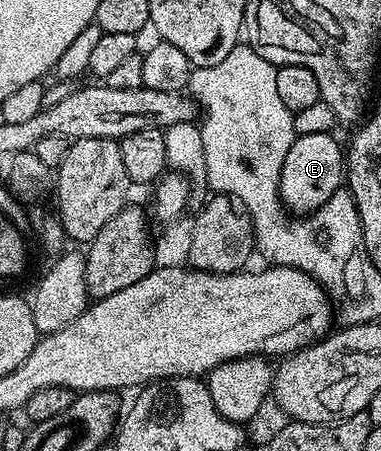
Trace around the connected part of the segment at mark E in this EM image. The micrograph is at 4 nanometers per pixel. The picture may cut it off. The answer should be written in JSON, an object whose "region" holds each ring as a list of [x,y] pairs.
{"region":[[[317,132],[314,136],[297,136],[292,141],[280,173],[280,200],[285,211],[293,210],[296,216],[313,214],[345,185],[346,150],[336,137],[335,133]]]}

